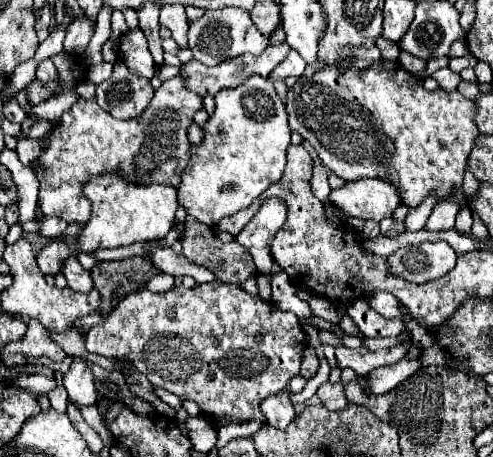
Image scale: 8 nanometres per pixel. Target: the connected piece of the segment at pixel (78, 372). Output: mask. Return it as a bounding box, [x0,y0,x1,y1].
[64,358,96,408]

